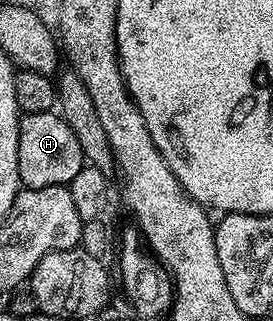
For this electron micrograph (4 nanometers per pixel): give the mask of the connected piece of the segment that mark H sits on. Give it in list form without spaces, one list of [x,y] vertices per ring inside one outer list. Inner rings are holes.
[[[57,112],[23,113],[18,118],[18,179],[27,189],[69,186],[84,164],[72,127]]]

